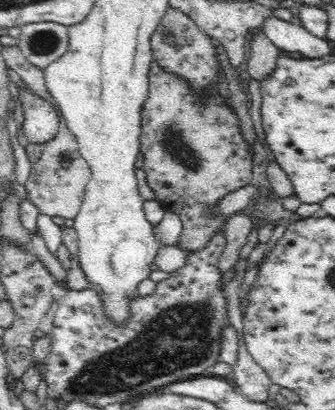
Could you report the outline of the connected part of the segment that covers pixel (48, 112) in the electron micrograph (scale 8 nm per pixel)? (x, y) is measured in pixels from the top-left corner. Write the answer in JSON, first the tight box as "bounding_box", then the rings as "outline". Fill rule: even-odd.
{"bounding_box":[16,89,62,144],"outline":[[[16,89],[16,105],[24,109],[24,133],[28,141],[45,144],[56,137],[62,121],[48,101],[28,93],[26,89]]]}

